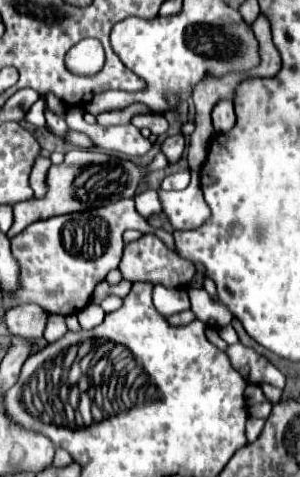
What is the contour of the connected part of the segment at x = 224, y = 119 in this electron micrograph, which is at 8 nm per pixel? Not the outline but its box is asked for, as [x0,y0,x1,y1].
[213,99,235,131]

